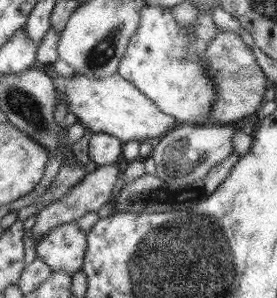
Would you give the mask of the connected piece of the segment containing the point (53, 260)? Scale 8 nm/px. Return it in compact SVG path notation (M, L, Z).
M72 225L58 226L58 229L46 232L35 246L36 255L53 271L62 271L70 276L83 267L87 251L83 236Z

